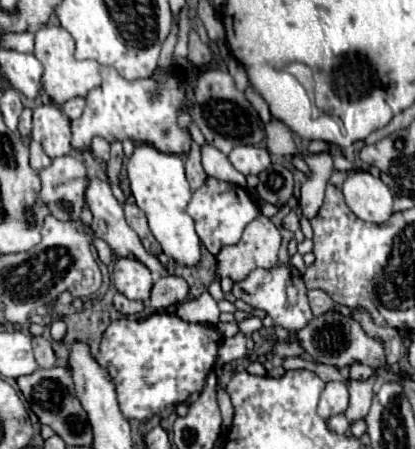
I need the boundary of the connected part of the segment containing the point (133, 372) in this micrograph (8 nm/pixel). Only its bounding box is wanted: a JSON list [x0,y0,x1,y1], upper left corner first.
[97,314,221,422]

